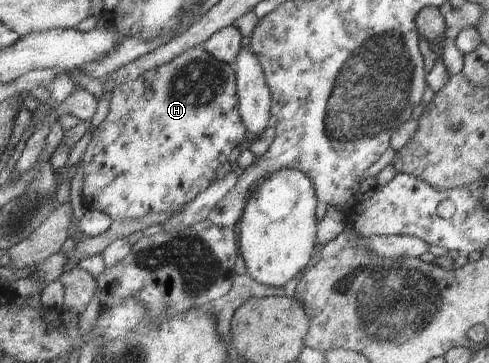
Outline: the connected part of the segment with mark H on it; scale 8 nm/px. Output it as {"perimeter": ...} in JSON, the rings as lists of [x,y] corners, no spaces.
{"perimeter":[[[204,45],[196,46],[187,52],[177,56],[175,60],[171,60],[169,64],[163,64],[159,68],[153,68],[149,72],[145,72],[141,78],[132,80],[121,84],[121,86],[114,87],[111,92],[111,99],[109,100],[109,111],[104,121],[97,126],[92,133],[91,140],[88,143],[86,152],[82,158],[82,165],[84,170],[84,189],[82,204],[86,211],[90,209],[105,212],[111,216],[114,222],[121,222],[125,219],[135,220],[143,218],[151,212],[156,213],[174,213],[178,208],[184,207],[192,200],[198,198],[202,192],[211,188],[218,179],[218,170],[225,164],[231,156],[231,152],[235,150],[236,146],[240,146],[245,140],[252,140],[258,138],[263,134],[269,126],[269,118],[271,118],[271,109],[273,104],[273,97],[271,89],[267,86],[266,72],[263,72],[263,65],[261,60],[251,47],[243,48],[237,62],[234,65],[227,64],[222,60],[217,60],[215,56],[206,51]]]}

